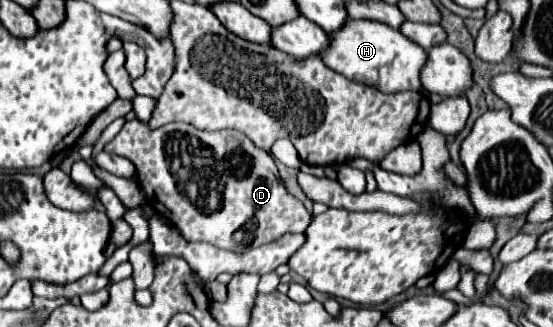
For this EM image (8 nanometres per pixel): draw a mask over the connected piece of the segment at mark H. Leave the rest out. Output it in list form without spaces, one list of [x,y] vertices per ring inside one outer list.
[[[348,19],[340,31],[330,35],[330,39],[332,43],[324,51],[322,61],[336,73],[344,75],[346,79],[376,87],[378,91],[386,95],[402,93],[402,91],[420,91],[422,95],[428,95],[428,91],[422,87],[418,79],[422,67],[428,61],[426,51],[414,45],[410,39],[406,39],[400,31],[394,31],[392,27],[386,27],[384,23]]]

